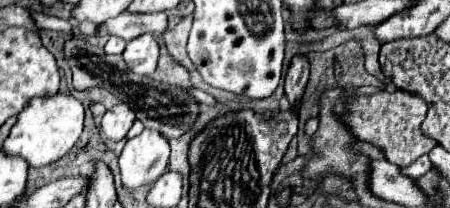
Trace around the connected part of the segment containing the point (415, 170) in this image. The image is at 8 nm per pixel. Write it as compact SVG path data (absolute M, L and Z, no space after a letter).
M422 155L422 157L418 157L412 165L408 165L408 167L402 167L400 171L402 171L402 175L408 175L408 177L412 177L412 179L416 179L416 177L422 177L426 171L430 171L432 167L430 167L430 159L428 159L428 155Z

